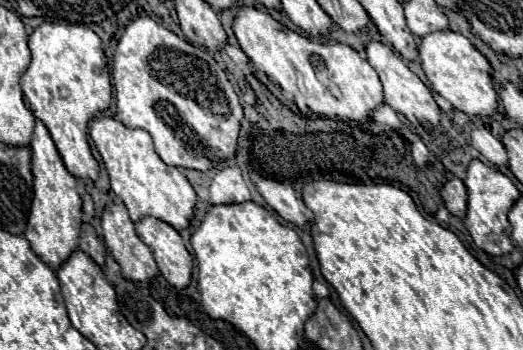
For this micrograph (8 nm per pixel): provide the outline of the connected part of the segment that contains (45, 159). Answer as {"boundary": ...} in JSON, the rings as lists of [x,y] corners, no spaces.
{"boundary":[[[36,121],[34,139],[30,143],[32,151],[32,173],[34,173],[34,199],[28,217],[28,229],[24,237],[30,243],[30,249],[50,267],[58,269],[74,249],[78,249],[80,239],[80,215],[82,215],[82,199],[76,193],[76,179],[64,167],[52,137],[46,127]]]}

